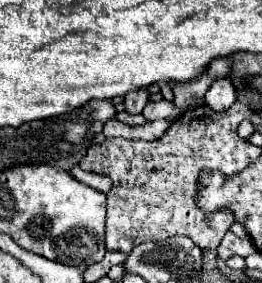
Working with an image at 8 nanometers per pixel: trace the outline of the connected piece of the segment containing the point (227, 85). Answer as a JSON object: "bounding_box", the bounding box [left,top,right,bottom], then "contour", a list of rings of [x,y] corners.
{"bounding_box":[205,79,235,113],"contour":[[[217,79],[217,83],[213,83],[209,87],[209,91],[205,93],[205,103],[213,109],[223,113],[227,107],[231,107],[235,103],[235,87],[229,79]]]}

